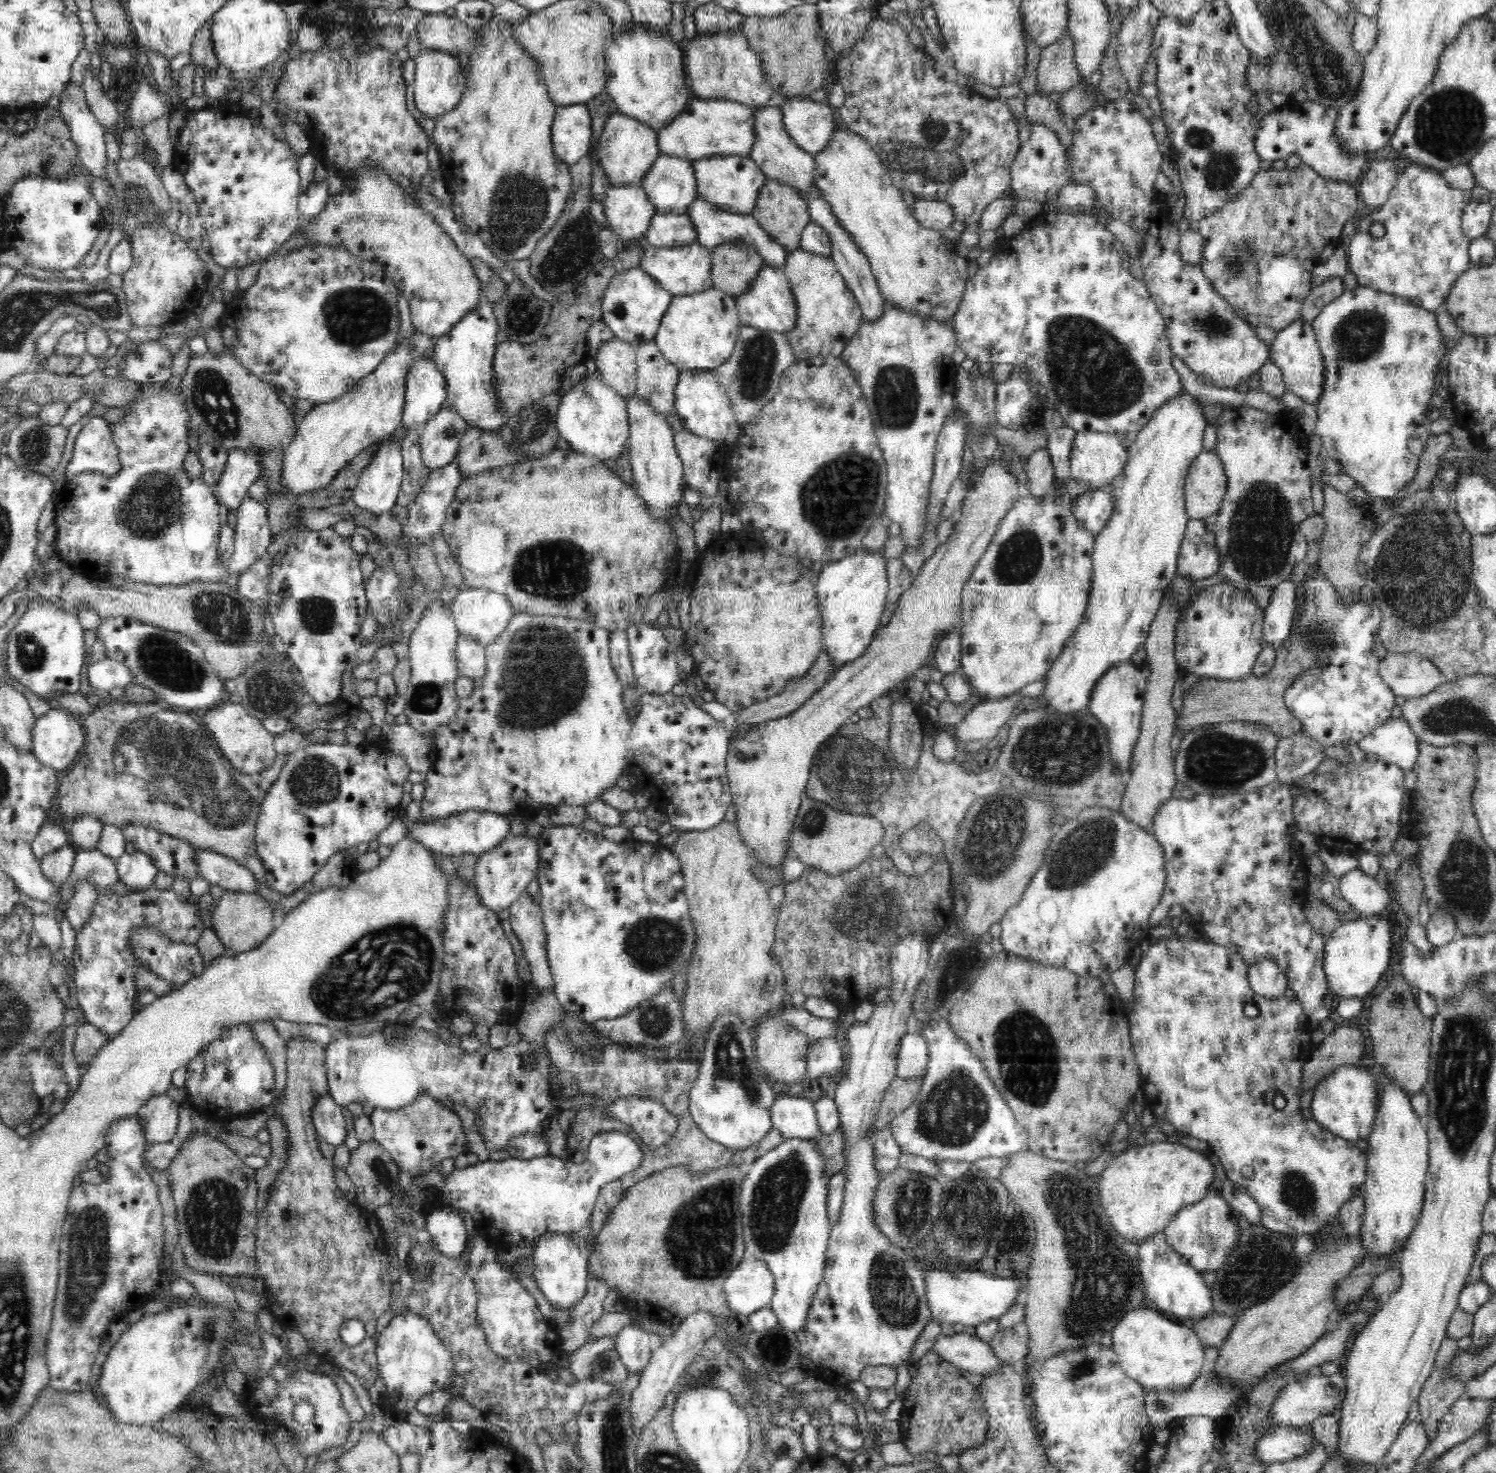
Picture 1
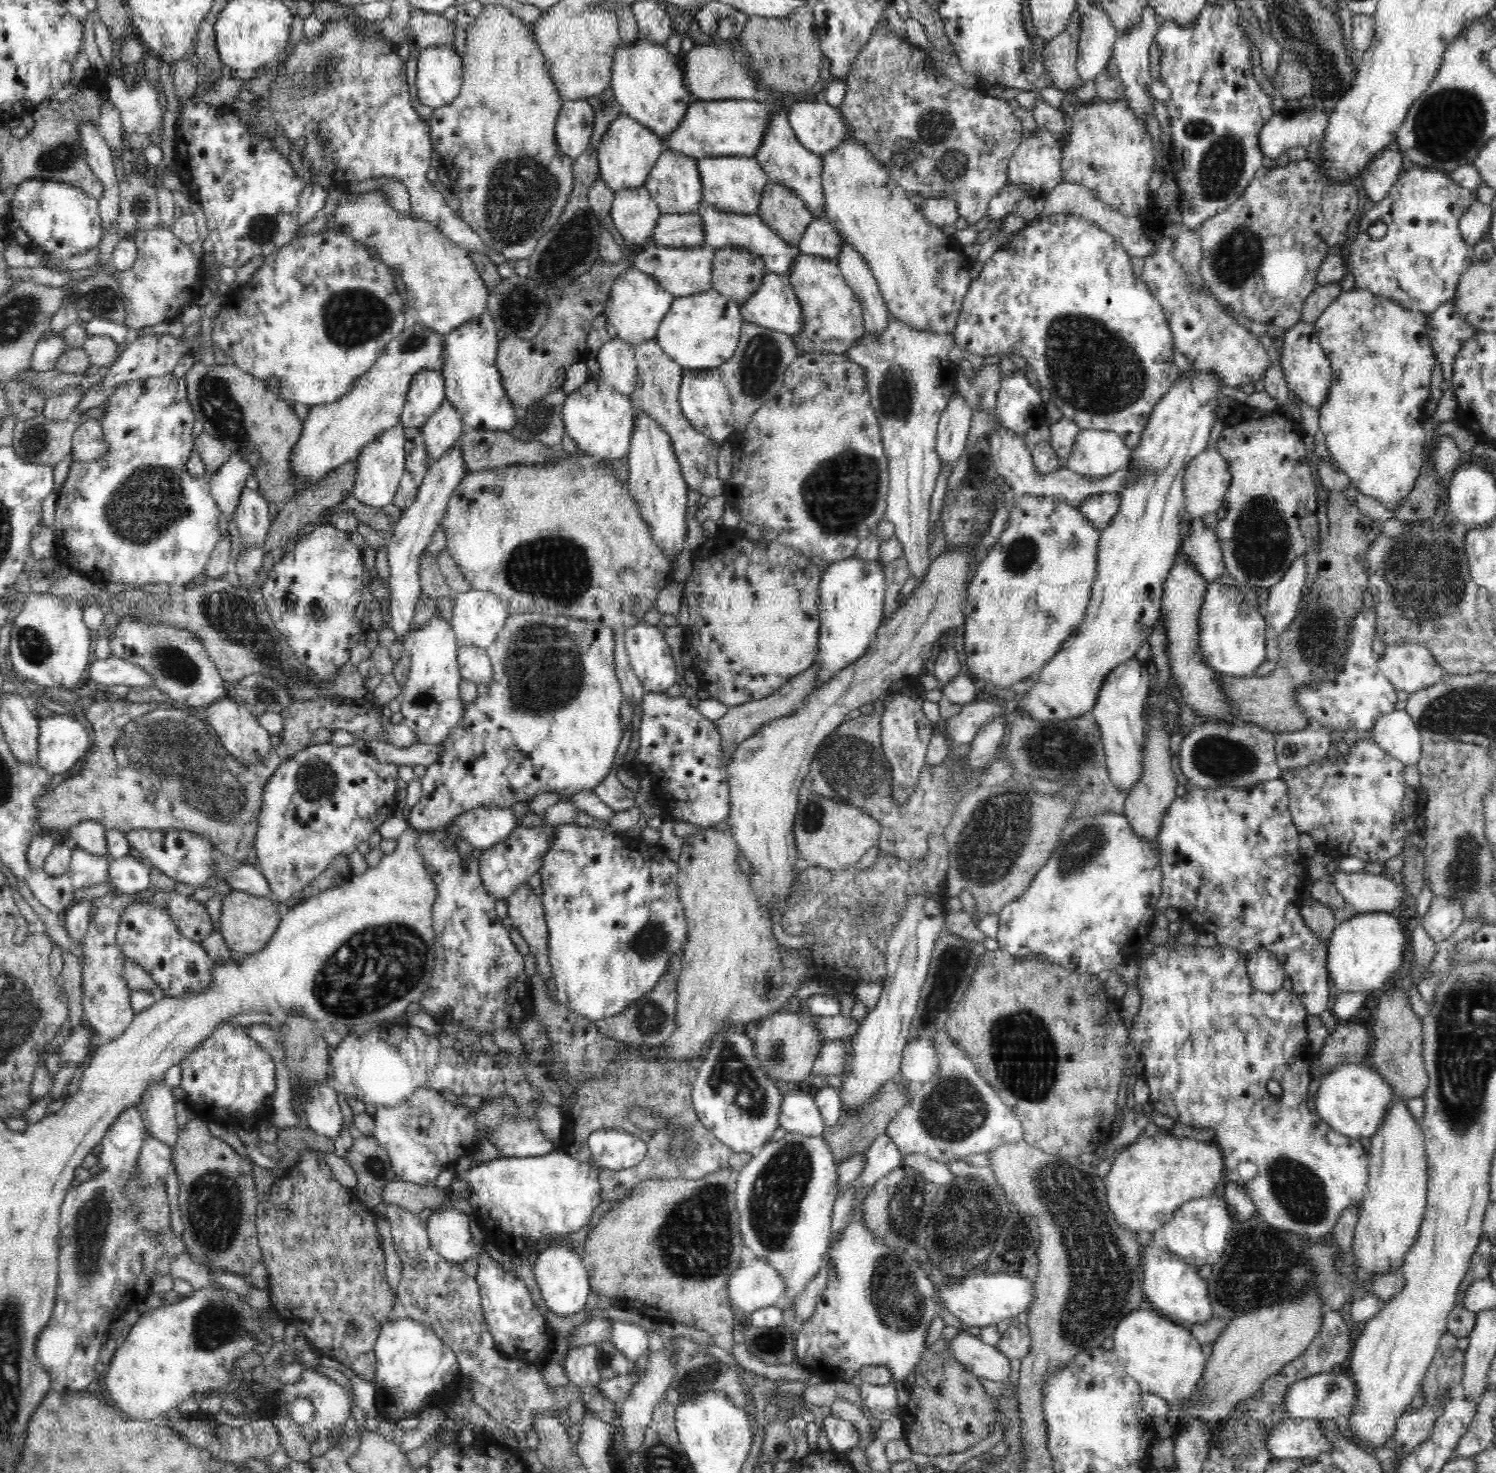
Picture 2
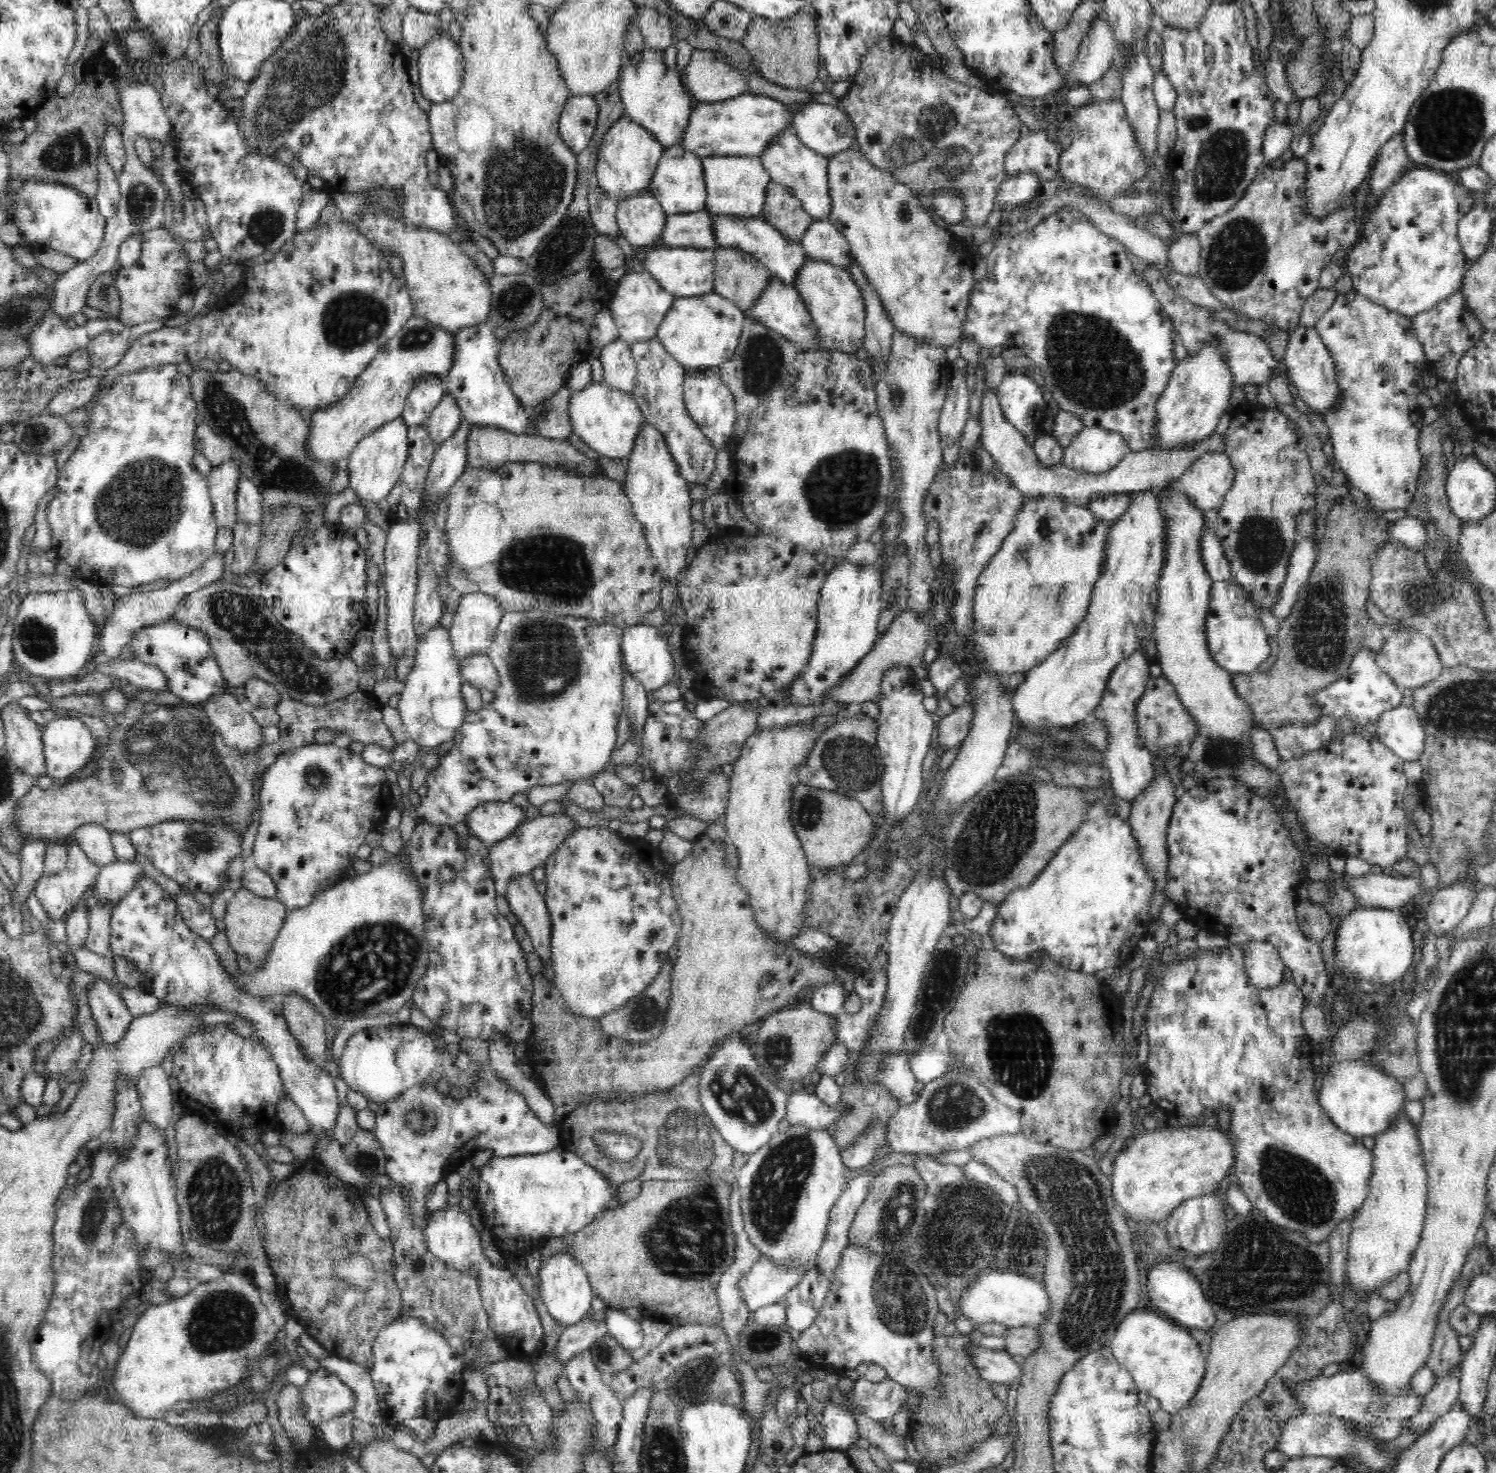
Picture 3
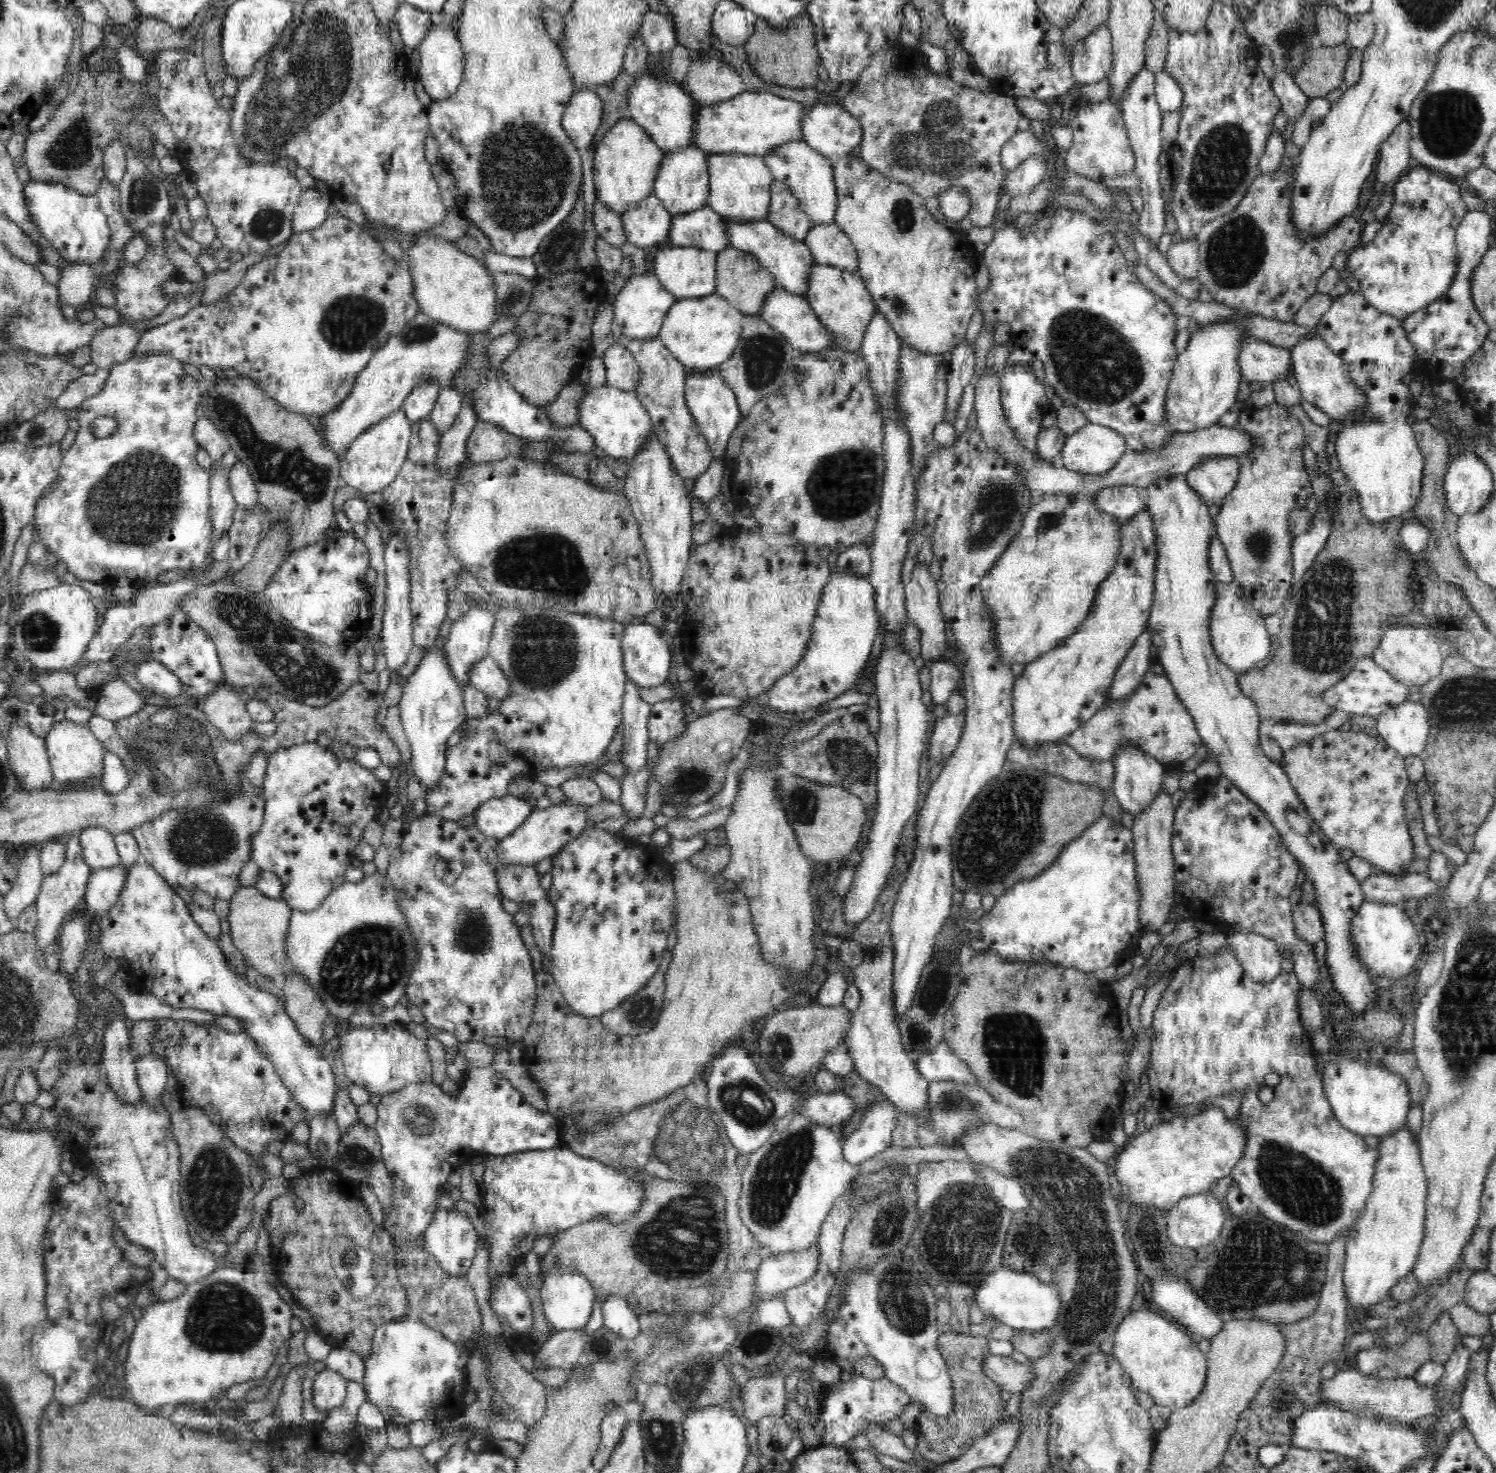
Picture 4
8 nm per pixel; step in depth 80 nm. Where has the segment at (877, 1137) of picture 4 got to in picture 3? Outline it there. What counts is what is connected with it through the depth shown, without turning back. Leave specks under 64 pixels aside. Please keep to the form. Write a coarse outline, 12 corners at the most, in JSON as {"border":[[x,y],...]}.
{"border":[[874,1122],[841,1152],[848,1170],[873,1160],[887,1142],[887,1124]]}

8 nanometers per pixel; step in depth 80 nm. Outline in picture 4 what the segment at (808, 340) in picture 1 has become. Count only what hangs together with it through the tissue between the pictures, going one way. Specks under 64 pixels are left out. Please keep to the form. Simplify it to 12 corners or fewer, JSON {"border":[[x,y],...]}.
{"border":[[816,263],[805,300],[838,349],[860,350],[876,306],[863,278]]}

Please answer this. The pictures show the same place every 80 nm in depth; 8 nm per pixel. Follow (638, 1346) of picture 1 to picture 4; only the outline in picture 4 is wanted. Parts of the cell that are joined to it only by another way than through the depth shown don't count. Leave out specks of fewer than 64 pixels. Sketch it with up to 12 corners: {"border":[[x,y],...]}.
{"border":[[611,1295],[601,1304],[604,1327],[631,1342],[641,1334],[626,1299]]}

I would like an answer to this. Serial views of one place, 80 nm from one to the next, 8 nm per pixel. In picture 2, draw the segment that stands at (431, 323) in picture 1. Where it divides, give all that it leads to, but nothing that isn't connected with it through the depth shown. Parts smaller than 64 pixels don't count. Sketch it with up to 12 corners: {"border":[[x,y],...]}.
{"border":[[342,195],[327,230],[406,285],[410,322],[444,336],[488,308],[468,252],[396,211]]}

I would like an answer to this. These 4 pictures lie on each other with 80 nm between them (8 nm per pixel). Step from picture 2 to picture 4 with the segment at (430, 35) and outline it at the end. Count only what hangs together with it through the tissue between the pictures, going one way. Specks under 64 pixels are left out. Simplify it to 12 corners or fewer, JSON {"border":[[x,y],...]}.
{"border":[[406,2],[394,20],[405,46],[420,46],[433,26],[430,13]]}

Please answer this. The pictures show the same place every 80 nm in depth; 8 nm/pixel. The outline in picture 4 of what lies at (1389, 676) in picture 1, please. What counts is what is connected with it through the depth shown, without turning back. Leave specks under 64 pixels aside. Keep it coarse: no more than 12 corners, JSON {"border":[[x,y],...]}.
{"border":[[1386,628],[1372,657],[1400,683],[1420,686],[1445,659],[1434,633]]}

